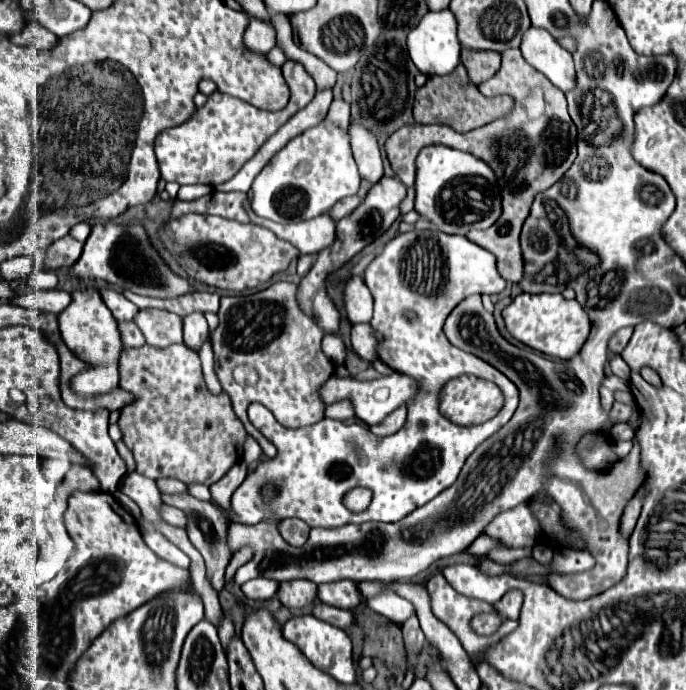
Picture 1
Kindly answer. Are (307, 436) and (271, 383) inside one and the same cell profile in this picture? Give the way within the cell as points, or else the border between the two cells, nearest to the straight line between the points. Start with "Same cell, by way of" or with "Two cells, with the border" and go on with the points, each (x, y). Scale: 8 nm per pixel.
Two cells, with the border (252, 404), (255, 402), (261, 403), (274, 414), (276, 421), (280, 425), (292, 429), (314, 425), (314, 423), (318, 423), (318, 421), (325, 418)

